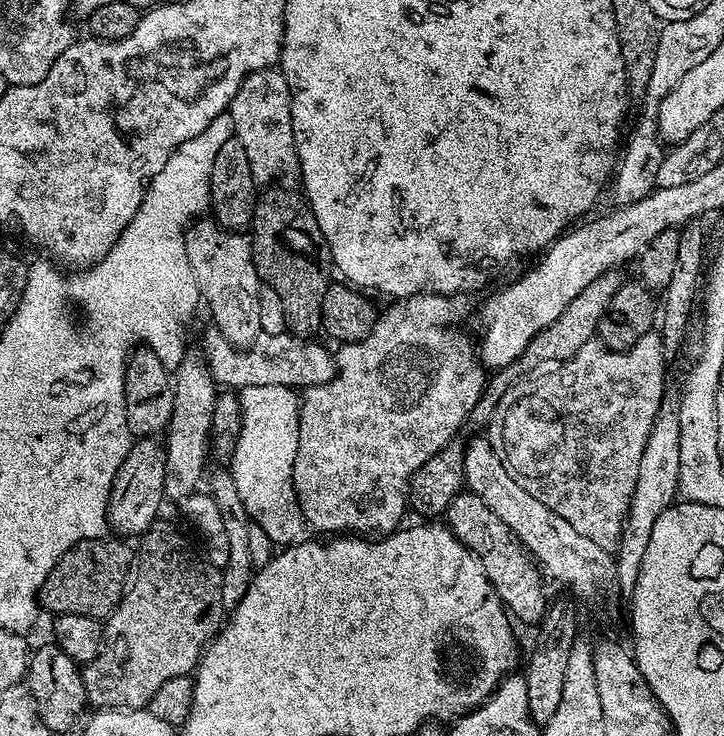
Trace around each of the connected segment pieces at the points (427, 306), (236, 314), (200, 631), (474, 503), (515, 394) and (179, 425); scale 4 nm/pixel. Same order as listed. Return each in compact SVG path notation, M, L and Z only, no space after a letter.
M422 292L418 296L401 299L393 308L383 309L376 325L366 334L366 338L355 340L349 344L340 344L335 353L336 375L328 384L315 384L303 393L300 402L300 429L298 430L298 454L294 462L292 486L294 499L300 509L301 516L309 525L321 528L328 534L340 534L346 531L350 534L387 534L401 527L400 519L410 508L410 481L412 475L427 462L431 456L438 454L445 446L453 443L456 431L471 417L474 406L486 387L486 368L474 351L474 344L460 332L455 332L451 324L456 324L464 316L463 295L439 296L433 292Z
M197 219L184 234L186 258L194 270L200 299L212 315L211 323L230 342L241 350L250 347L260 337L258 322L258 290L260 279L252 257L252 242L247 235L232 232L217 224L215 219Z
M157 519L155 524L149 526L139 541L134 579L129 583L120 605L106 617L104 647L100 656L83 665L88 704L93 709L142 708L148 705L162 682L189 675L195 669L204 649L225 619L221 569L215 568L198 551L197 545L195 548L170 521L164 519Z
M467 490L452 500L446 513L446 522L456 537L479 556L487 577L509 613L519 622L539 625L547 612L548 597L544 590L543 573L510 526L487 506L486 502Z
M656 330L647 332L645 336L638 338L638 342L634 342L634 346L630 346L624 352L608 348L599 338L593 338L590 342L586 342L586 346L582 346L582 350L578 350L578 354L574 354L569 360L563 361L551 370L544 370L536 374L541 374L541 376L536 376L533 380L527 380L527 378L517 380L498 402L496 415L490 421L492 445L498 458L502 458L506 470L514 478L514 482L518 482L518 486L522 486L522 490L534 494L534 498L538 498L538 502L550 506L550 510L554 510L554 514L566 518L566 522L570 522L570 526L574 526L574 530L578 530L578 534L583 534L593 542L598 542L598 546L602 546L607 552L615 553L619 549L620 540L624 537L624 521L628 518L630 504L638 486L638 472L642 470L642 456L650 438L650 430L654 426L656 416L660 413L660 403L666 399L664 359L666 359L664 337Z
M188 358L181 359L180 363L176 365L174 369L174 383L173 383L173 413L170 414L169 424L167 426L166 431L163 433L162 436L162 443L164 445L164 449L166 450L166 486L164 487L164 494L165 497L169 501L175 500L175 502L181 502L192 493L195 493L197 489L201 486L200 479L202 481L205 479L206 476L206 469L204 470L204 458L209 457L209 446L210 446L210 437L212 435L212 415L214 414L214 402L216 401L218 395L218 385L216 379L210 374L210 370L208 369L207 363L203 359L197 358L197 360L188 360Z

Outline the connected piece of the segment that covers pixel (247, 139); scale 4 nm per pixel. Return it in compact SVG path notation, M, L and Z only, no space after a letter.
M275 67L251 72L234 94L230 115L234 122L233 137L246 149L250 174L257 185L272 186L288 171L297 167L294 130L292 129L292 95L286 78Z

